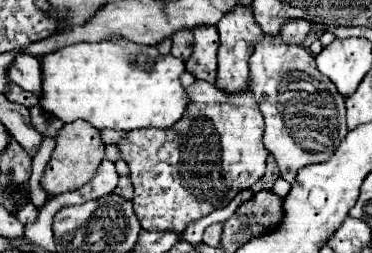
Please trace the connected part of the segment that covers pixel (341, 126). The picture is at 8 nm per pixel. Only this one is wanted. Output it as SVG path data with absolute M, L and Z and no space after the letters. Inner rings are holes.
M263 35L255 43L249 73L251 89L265 117L263 143L275 157L281 177L293 183L301 167L327 161L347 135L345 97L319 73L315 59L301 45L285 43L281 35ZM295 71L303 75L293 75Z

